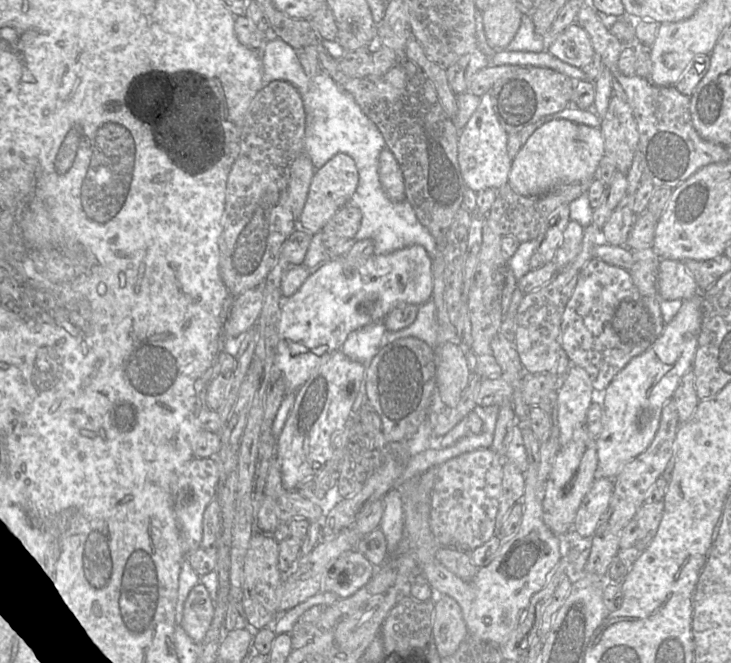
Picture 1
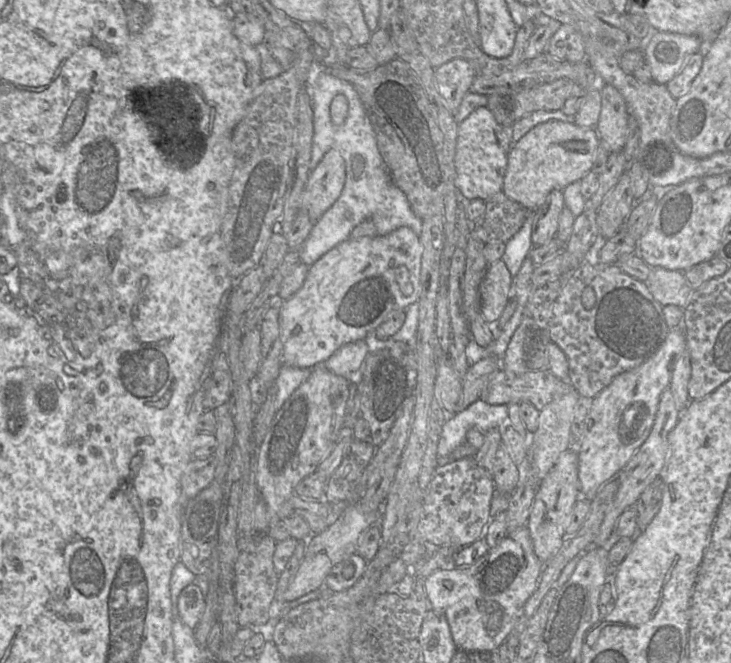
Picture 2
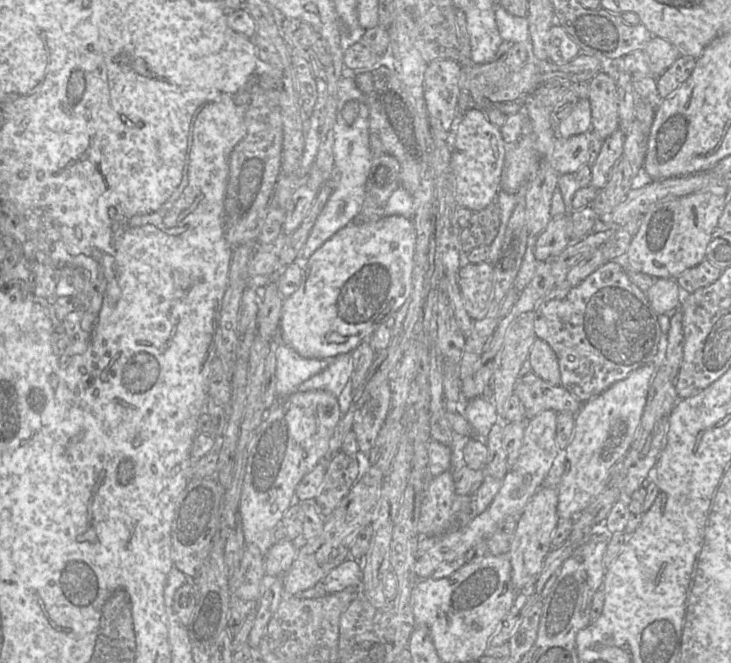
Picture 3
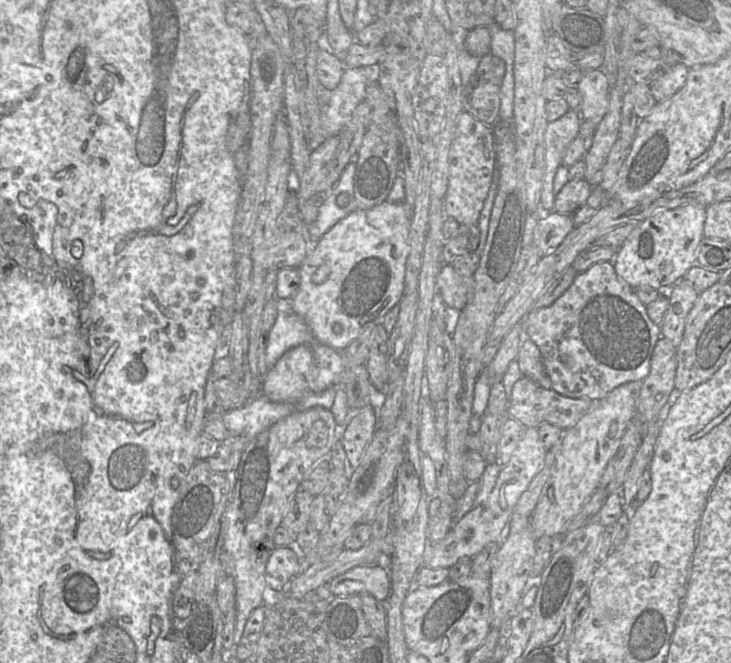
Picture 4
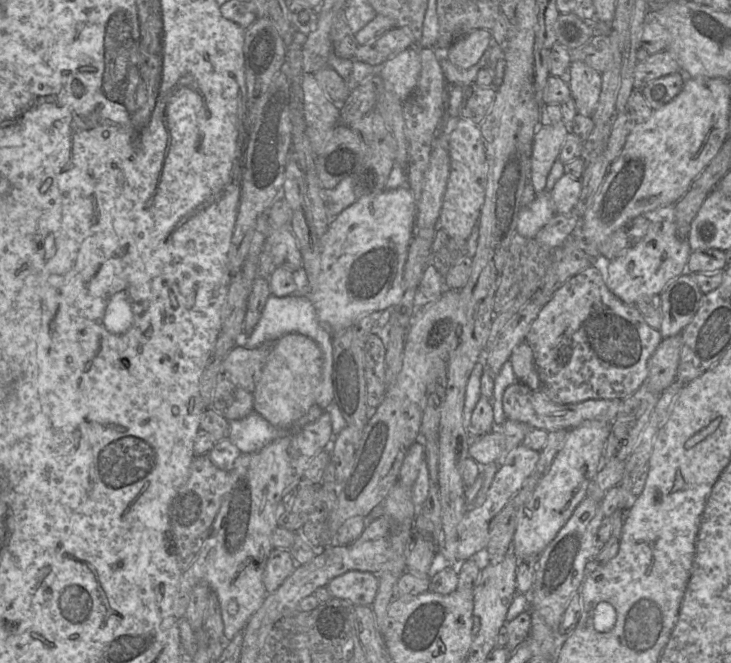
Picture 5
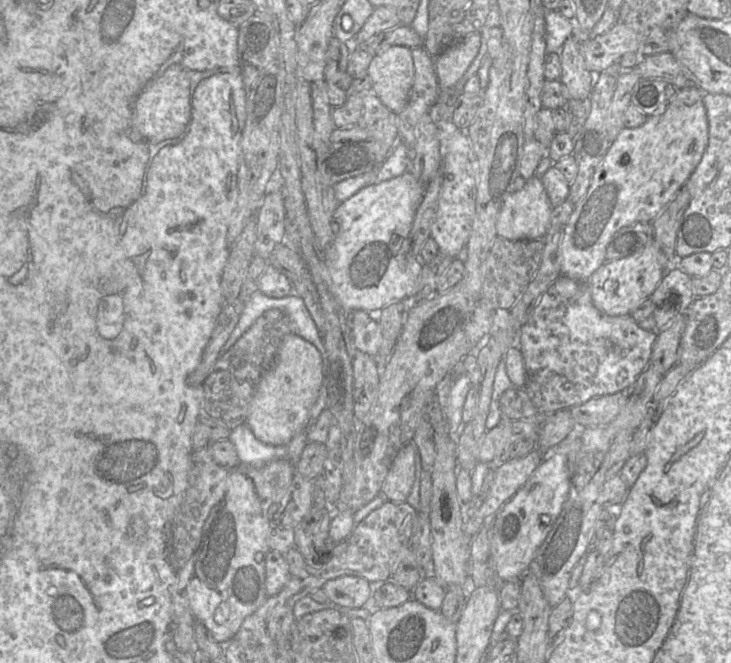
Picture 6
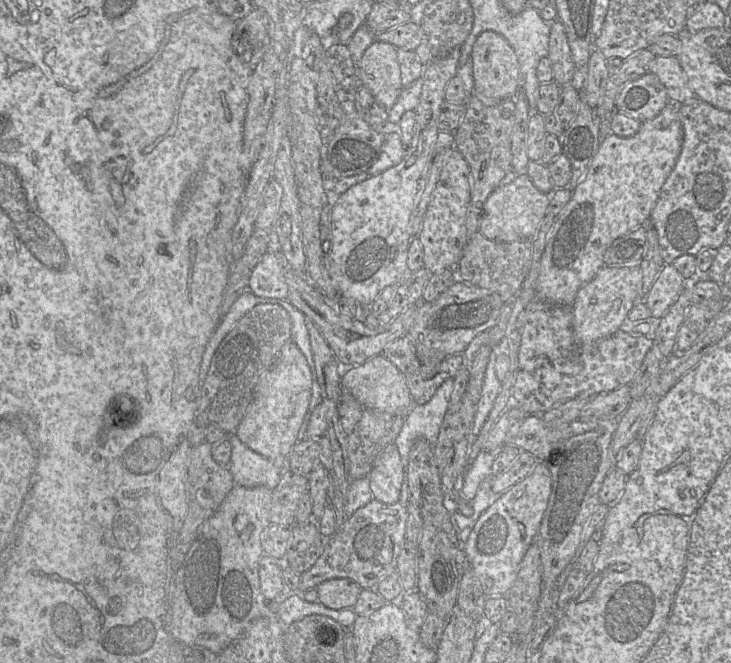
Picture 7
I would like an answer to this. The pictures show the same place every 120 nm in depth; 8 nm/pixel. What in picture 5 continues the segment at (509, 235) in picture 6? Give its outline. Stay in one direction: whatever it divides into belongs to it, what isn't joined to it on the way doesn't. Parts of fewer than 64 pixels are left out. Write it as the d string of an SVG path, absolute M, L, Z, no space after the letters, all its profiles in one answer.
M547 190L536 194L535 199L522 207L517 219L517 233L534 238L536 234L556 215L551 194Z

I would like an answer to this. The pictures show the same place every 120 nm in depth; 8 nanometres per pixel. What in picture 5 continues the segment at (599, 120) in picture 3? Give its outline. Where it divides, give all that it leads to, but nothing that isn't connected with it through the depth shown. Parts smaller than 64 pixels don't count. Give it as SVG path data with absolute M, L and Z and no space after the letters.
M572 61L568 69L568 86L577 112L591 117L595 112L601 92L601 73L581 61Z

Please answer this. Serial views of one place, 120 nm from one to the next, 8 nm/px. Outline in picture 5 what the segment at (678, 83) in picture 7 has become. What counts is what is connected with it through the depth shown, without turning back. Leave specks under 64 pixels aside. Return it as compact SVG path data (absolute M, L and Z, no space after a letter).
M668 50L652 54L644 61L637 61L633 75L634 89L641 89L651 80L680 71L678 61Z

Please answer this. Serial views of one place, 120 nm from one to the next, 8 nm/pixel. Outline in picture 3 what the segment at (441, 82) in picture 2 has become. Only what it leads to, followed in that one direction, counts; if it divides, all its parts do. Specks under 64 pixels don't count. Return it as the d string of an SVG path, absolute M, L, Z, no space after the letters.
M438 59L438 60L434 60L430 63L428 63L426 70L425 70L425 74L423 77L423 95L424 95L424 100L426 103L426 108L427 108L427 113L428 113L428 117L429 117L429 121L430 121L430 127L432 130L432 134L433 134L433 126L432 126L432 120L438 120L441 124L441 126L445 129L445 131L453 131L453 136L454 136L454 126L456 125L457 121L458 121L458 99L459 99L459 94L460 94L460 77L461 77L461 66L454 60L451 59Z

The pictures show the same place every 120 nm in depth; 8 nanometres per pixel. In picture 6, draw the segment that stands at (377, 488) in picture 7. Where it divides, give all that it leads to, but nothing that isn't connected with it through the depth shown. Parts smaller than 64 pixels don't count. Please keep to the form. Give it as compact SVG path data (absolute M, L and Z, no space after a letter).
M413 443L403 446L394 457L383 481L381 493L393 503L406 502L415 481L416 447Z

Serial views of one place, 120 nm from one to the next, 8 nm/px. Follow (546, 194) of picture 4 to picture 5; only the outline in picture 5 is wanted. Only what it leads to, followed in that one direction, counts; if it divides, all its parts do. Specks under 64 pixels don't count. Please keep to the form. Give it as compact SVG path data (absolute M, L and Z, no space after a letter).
M562 121L555 125L540 125L536 130L531 155L530 176L530 183L536 194L545 190L547 176L552 165L558 159L569 131L569 125Z

